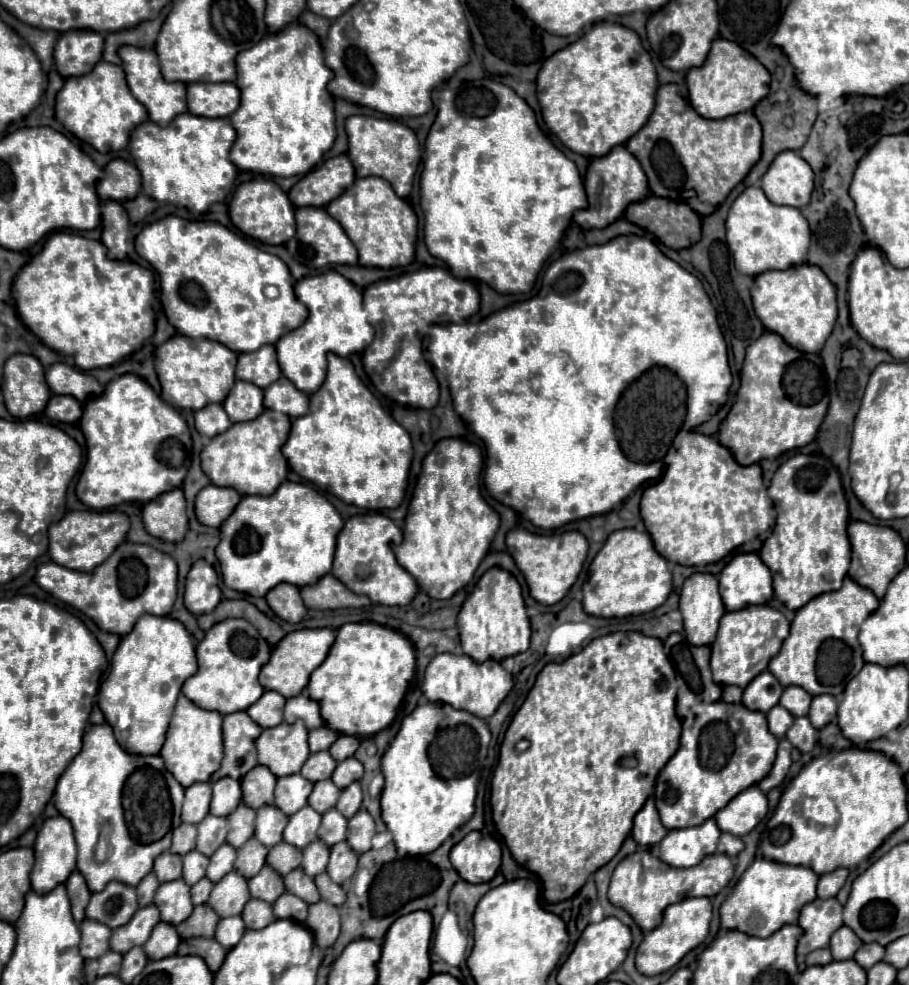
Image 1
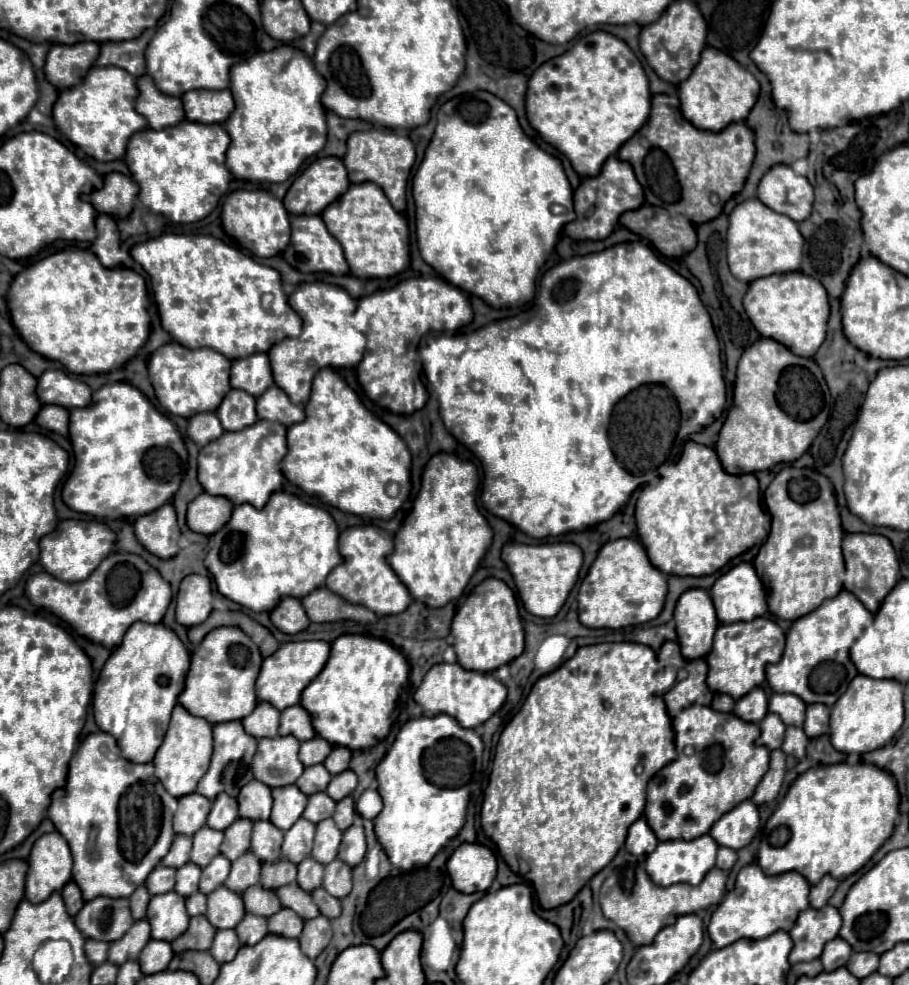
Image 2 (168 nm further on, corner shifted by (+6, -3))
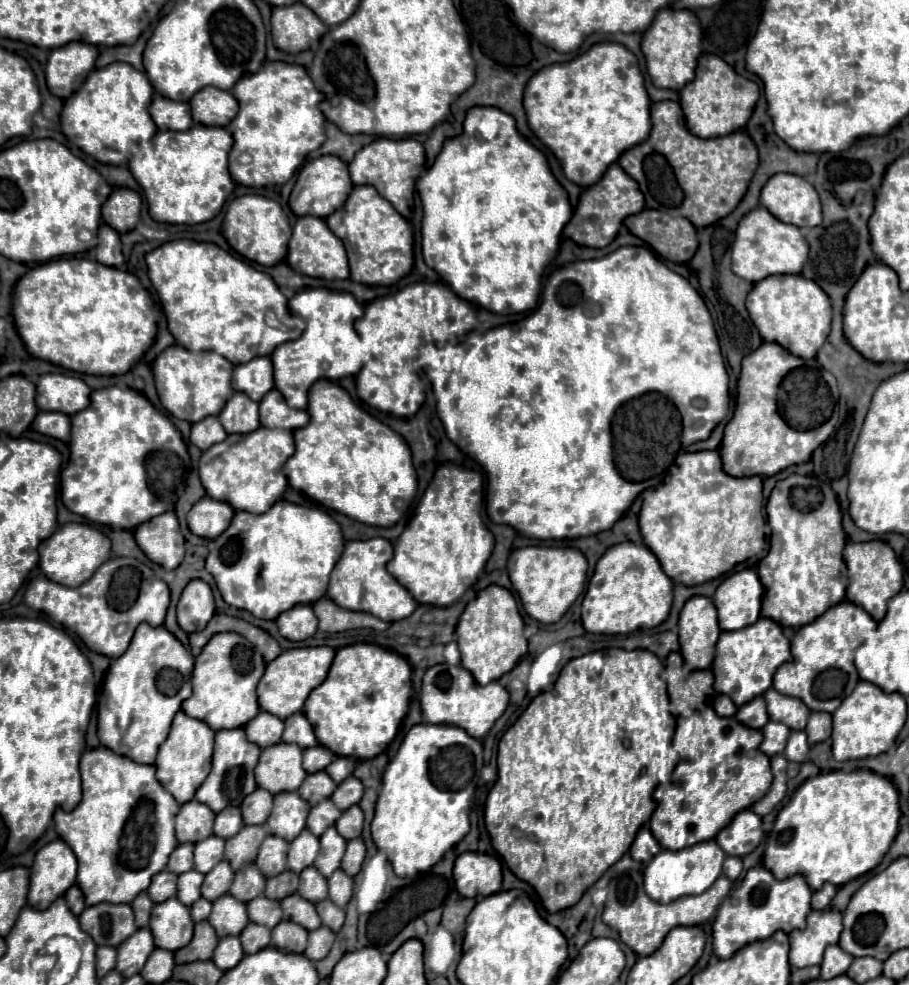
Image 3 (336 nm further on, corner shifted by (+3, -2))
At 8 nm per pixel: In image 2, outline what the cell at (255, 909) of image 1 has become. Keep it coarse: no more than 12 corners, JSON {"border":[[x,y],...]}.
{"border":[[245,913],[235,927],[243,945],[269,933],[267,919]]}

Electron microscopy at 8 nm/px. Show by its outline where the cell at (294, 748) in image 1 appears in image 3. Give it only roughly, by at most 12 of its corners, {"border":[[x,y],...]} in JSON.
{"border":[[296,744],[264,748],[256,784],[294,792],[308,774]]}

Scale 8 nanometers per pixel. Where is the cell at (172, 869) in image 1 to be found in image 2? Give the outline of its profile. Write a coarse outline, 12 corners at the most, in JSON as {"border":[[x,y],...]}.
{"border":[[159,863],[145,885],[151,895],[175,887],[175,869]]}

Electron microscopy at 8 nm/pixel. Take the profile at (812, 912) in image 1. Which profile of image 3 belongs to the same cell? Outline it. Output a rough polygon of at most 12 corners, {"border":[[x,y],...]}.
{"border":[[842,912],[808,914],[804,930],[790,932],[790,966],[822,962],[838,944]]}

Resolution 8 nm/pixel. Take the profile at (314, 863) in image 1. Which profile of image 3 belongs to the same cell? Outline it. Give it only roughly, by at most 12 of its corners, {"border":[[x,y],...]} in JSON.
{"border":[[314,866],[300,874],[298,894],[308,902],[328,898],[328,882]]}

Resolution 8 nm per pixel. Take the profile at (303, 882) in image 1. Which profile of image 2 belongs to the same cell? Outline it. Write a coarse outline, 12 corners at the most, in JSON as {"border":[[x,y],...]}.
{"border":[[297,883],[279,887],[275,893],[283,907],[317,917],[319,909],[311,893]]}

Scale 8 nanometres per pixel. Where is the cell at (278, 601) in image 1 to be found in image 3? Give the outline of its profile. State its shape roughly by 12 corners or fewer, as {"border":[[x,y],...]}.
{"border":[[298,604],[276,618],[280,634],[292,642],[314,636],[312,606]]}

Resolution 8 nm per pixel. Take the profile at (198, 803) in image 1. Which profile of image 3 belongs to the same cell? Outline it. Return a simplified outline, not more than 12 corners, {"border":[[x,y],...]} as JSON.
{"border":[[196,800],[176,816],[178,842],[212,836],[216,814]]}

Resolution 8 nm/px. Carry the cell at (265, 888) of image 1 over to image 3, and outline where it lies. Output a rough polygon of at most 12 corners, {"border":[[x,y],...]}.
{"border":[[258,896],[246,904],[250,922],[274,928],[282,922],[280,902]]}

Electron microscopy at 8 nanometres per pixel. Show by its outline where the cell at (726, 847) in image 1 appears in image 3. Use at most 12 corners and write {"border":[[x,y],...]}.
{"border":[[726,856],[722,874],[736,880],[742,874],[742,860]]}

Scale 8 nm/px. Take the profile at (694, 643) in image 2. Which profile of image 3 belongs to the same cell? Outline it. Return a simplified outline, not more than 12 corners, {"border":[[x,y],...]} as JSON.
{"border":[[710,598],[684,604],[678,636],[686,672],[710,668],[720,636]]}

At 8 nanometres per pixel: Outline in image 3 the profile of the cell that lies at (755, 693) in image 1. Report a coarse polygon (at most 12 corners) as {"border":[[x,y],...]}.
{"border":[[762,696],[740,706],[734,718],[746,728],[770,720]]}

